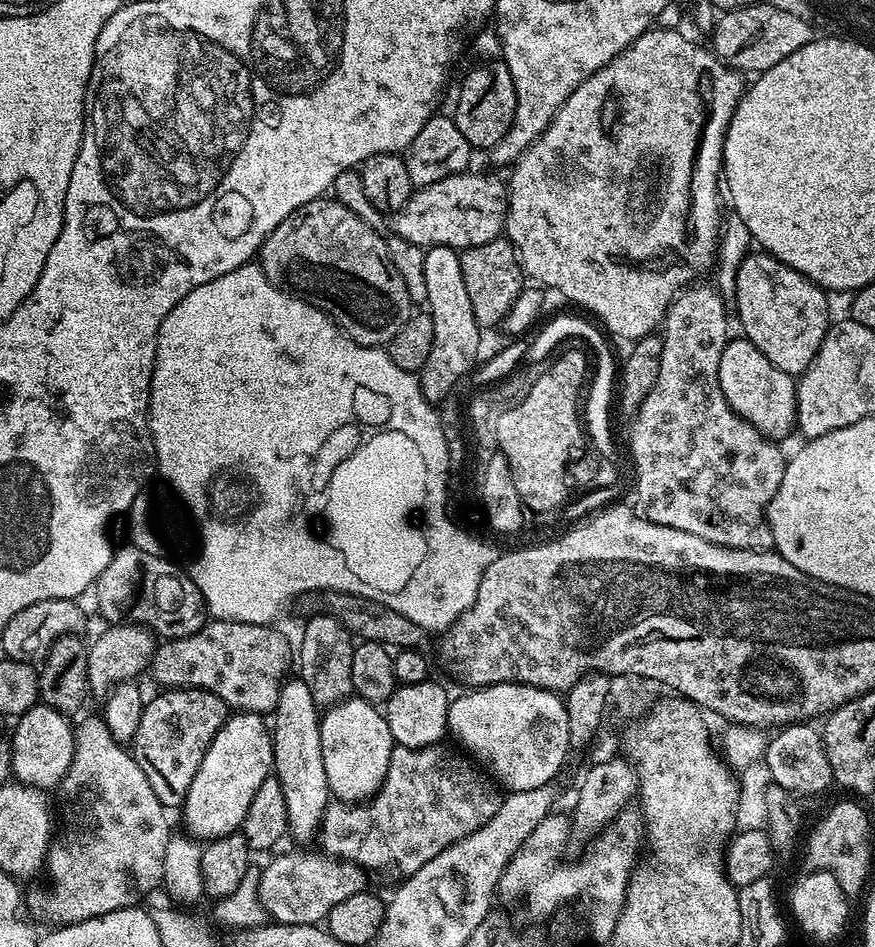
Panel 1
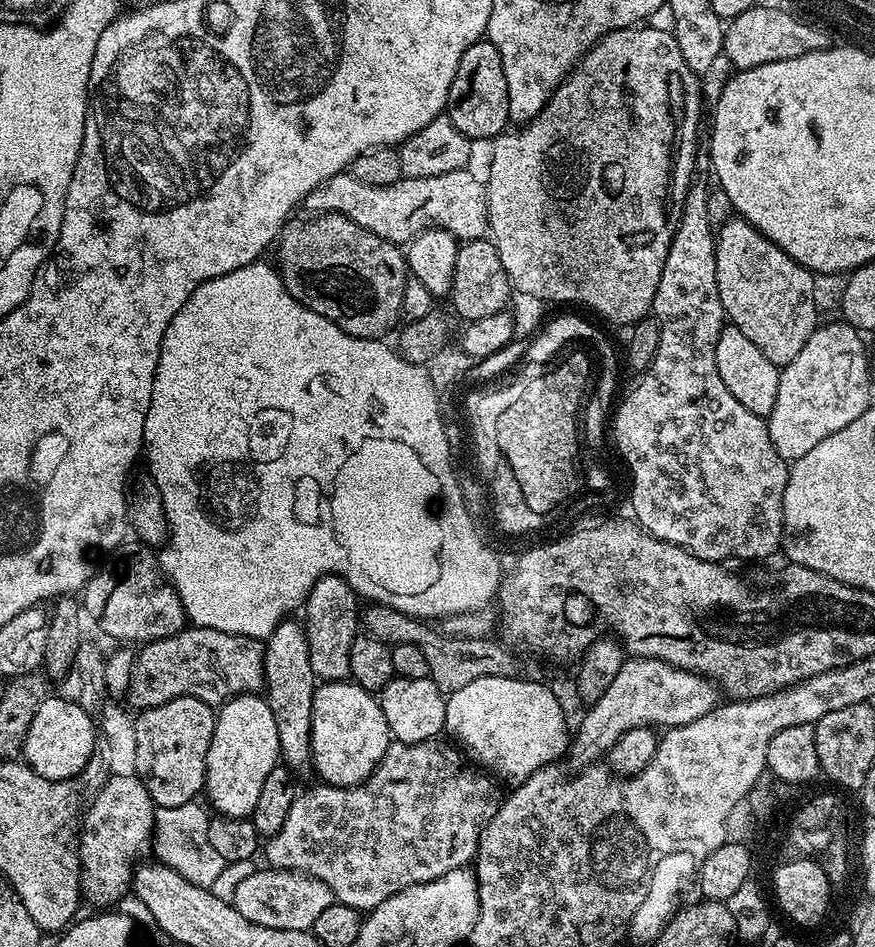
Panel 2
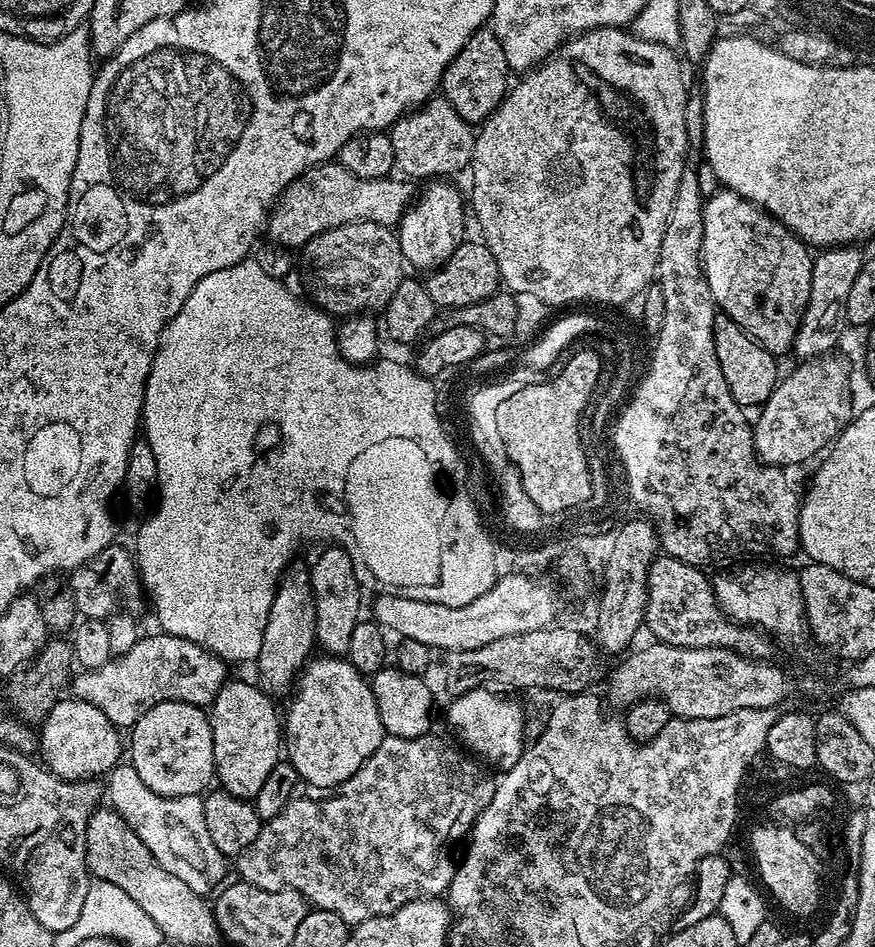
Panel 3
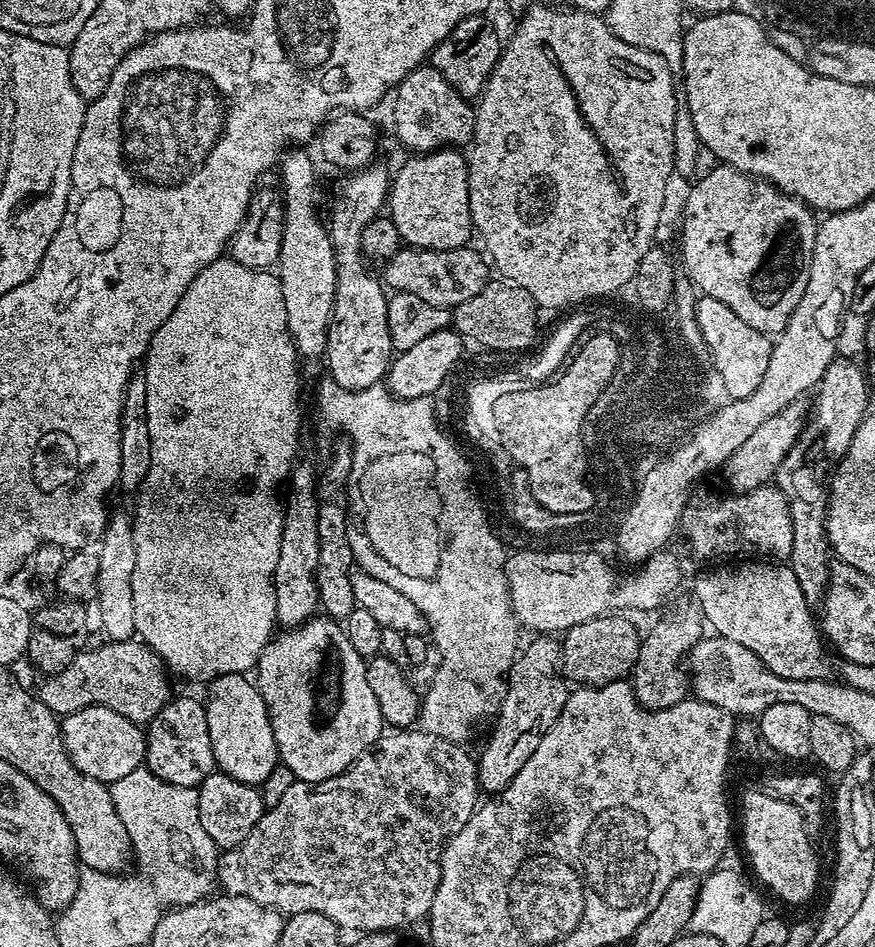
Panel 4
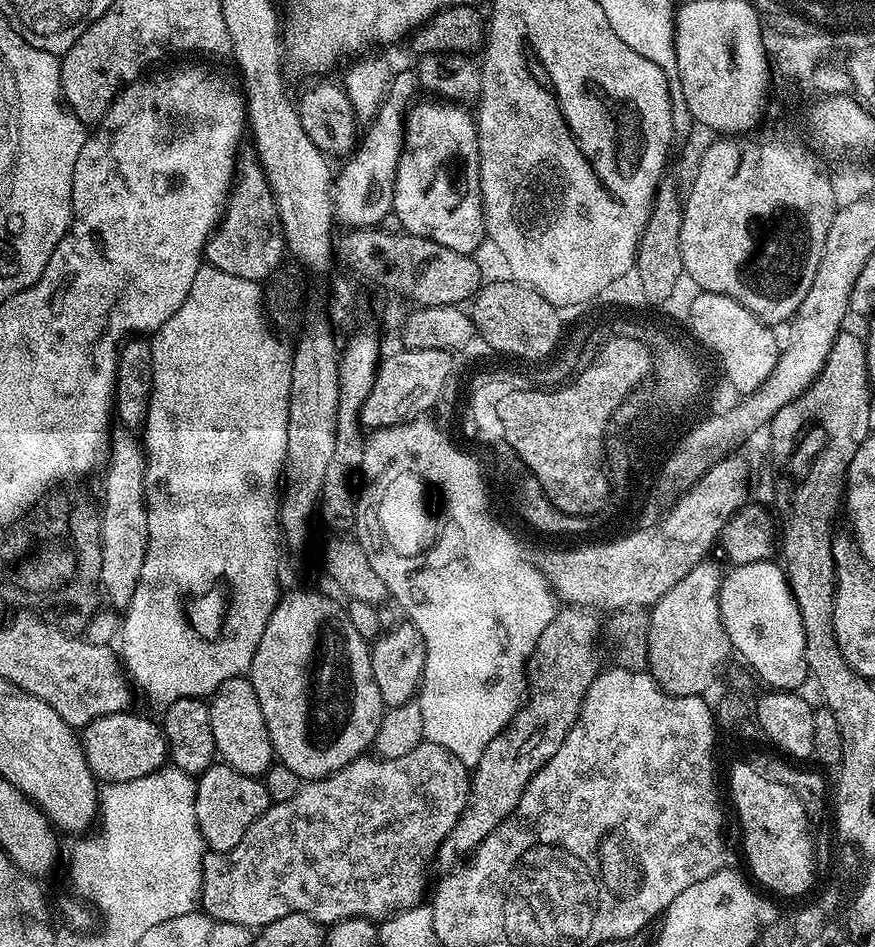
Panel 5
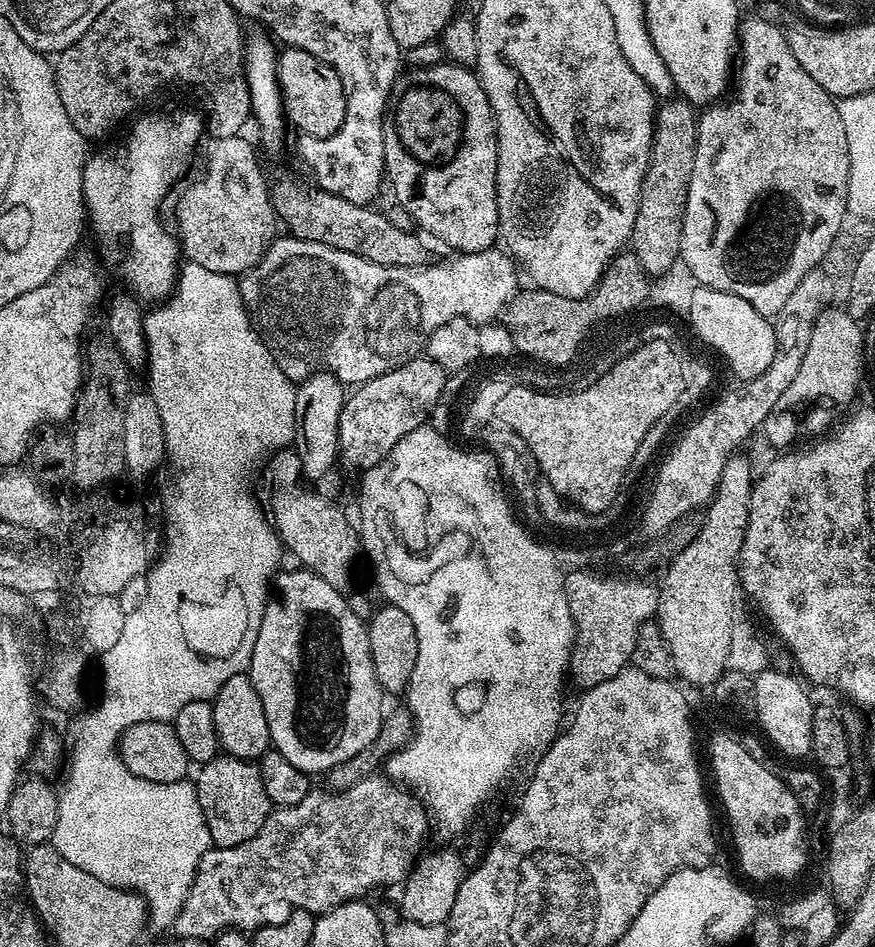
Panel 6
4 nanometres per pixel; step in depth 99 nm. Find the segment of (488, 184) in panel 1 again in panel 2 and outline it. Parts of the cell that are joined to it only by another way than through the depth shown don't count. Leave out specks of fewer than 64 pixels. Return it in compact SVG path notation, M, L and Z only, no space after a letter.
M459 168L450 170L450 174L438 174L430 178L402 178L390 186L370 186L353 176L351 171L345 170L336 176L330 177L325 184L315 188L314 191L302 202L305 213L319 214L321 212L340 212L346 218L358 222L363 228L368 228L378 238L391 240L397 246L404 246L419 232L427 228L441 228L457 241L482 240L488 232L488 190L483 179L476 180L472 170Z

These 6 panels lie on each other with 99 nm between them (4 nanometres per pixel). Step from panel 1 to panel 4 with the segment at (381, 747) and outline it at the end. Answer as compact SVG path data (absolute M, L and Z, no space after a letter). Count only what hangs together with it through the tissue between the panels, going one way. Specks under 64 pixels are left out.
M323 614L273 635L256 663L254 683L268 707L279 763L286 765L298 780L321 784L342 774L385 731L382 710L378 710L378 701L366 683L365 657L354 650L347 631Z

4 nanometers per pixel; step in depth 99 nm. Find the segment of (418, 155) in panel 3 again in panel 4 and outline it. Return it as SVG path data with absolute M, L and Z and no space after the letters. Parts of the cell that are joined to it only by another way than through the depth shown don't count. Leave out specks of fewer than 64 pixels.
M421 66L413 70L403 82L396 85L395 96L396 101L392 104L392 128L396 131L397 138L409 148L409 153L423 154L436 152L440 148L471 145L476 125L476 109L470 103L469 97L458 94L458 90L454 90L454 86L450 86L450 82L446 82L446 78L442 78L442 74L437 68Z

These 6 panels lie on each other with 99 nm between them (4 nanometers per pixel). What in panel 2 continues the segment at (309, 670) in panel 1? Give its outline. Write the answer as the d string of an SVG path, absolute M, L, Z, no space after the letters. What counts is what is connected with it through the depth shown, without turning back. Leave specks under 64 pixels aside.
M323 576L310 590L308 599L304 601L303 611L308 611L308 617L303 617L302 623L306 642L308 643L308 658L310 670L314 670L317 681L344 682L350 677L350 646L354 646L354 638L358 634L358 612L355 612L358 597L352 587L340 576Z

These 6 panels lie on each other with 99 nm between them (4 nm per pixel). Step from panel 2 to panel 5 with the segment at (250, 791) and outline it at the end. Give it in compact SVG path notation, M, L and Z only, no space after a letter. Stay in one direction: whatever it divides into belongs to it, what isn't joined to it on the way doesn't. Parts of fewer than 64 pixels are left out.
M239 676L222 682L222 686L212 693L208 709L217 757L242 774L263 777L274 763L274 753L266 730L266 718L262 718L262 706L258 706L258 694L254 694L251 679Z

